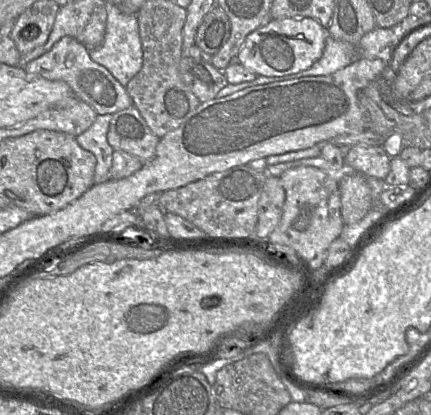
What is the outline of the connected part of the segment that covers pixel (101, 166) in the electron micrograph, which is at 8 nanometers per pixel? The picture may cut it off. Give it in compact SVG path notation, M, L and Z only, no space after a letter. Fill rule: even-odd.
M111 114L97 115L93 124L76 138L78 144L96 157L94 184L106 181L109 178L113 160L113 148L107 140Z

